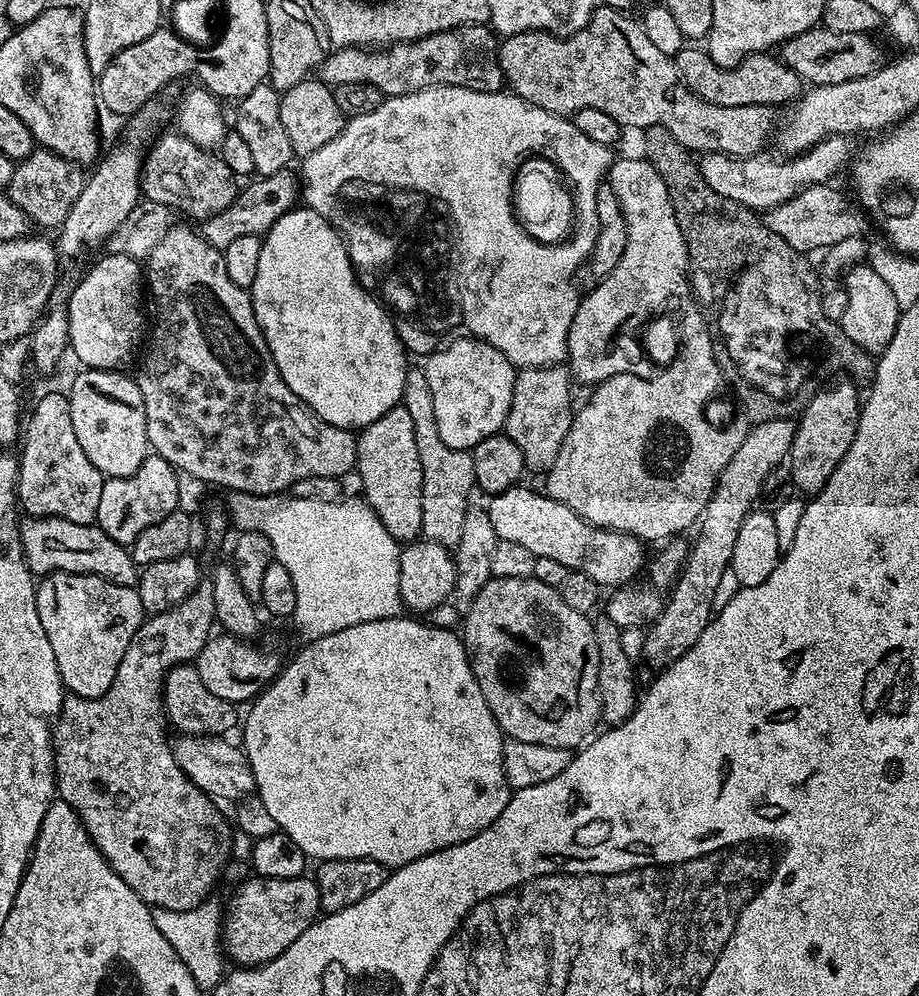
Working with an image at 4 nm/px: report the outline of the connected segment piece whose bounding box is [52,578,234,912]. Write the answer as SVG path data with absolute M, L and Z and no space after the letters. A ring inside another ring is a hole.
M204 578L201 579L200 585L193 590L189 594L187 598L184 599L178 606L174 606L170 610L166 610L165 612L157 612L155 614L149 615L147 619L145 619L144 623L141 624L138 631L136 631L136 637L130 642L130 646L126 650L126 654L122 658L122 662L118 666L118 674L116 675L115 682L110 686L110 690L106 693L105 696L100 696L97 700L84 700L81 696L69 695L67 699L65 699L64 707L60 709L59 716L55 717L54 727L52 730L52 747L54 749L54 771L56 773L56 790L59 796L59 799L63 801L65 804L69 804L74 811L77 812L80 816L80 821L84 823L84 829L88 831L90 834L90 838L92 839L92 843L95 844L96 848L99 849L101 854L104 855L104 859L107 860L108 865L113 868L118 874L118 878L122 878L122 882L126 882L126 886L130 886L130 890L134 890L134 894L138 894L138 898L142 898L144 903L151 906L153 909L158 908L166 908L168 910L178 910L179 912L185 912L190 908L196 908L199 904L203 904L205 900L209 899L213 895L212 887L216 884L216 879L220 876L220 871L224 868L224 863L228 860L228 855L232 852L232 832L234 833L233 825L230 823L228 825L228 820L226 817L220 813L221 805L217 803L215 799L208 796L201 789L198 788L187 777L187 774L184 773L180 768L178 762L175 760L175 754L173 752L173 745L170 743L170 740L167 740L164 737L164 732L160 729L160 720L159 716L162 716L162 689L164 687L164 673L169 672L172 668L175 668L176 665L182 664L188 661L191 661L198 653L202 650L202 646L206 646L206 642L210 639L214 632L214 621L216 619L216 611L214 610L214 594L212 593L212 581L211 579Z

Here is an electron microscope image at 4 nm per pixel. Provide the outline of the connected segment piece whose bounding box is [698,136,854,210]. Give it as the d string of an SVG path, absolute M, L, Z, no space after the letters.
M827 136L805 152L789 155L784 160L771 160L765 154L754 156L731 156L721 152L705 152L699 157L700 173L710 186L722 198L730 198L742 206L753 210L767 210L790 199L812 184L827 185L831 176L840 167L853 159L853 141L847 136Z

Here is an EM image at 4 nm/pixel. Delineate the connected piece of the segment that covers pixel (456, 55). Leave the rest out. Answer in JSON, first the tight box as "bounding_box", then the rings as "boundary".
{"bounding_box":[318,24,505,97],"boundary":[[[464,24],[460,28],[430,34],[421,40],[406,40],[393,44],[387,50],[373,50],[368,46],[337,47],[320,63],[318,76],[329,86],[346,82],[370,82],[370,86],[378,86],[378,90],[383,92],[385,97],[405,96],[423,88],[435,88],[437,84],[449,84],[455,88],[469,88],[479,92],[499,92],[505,87],[505,83],[496,57],[497,47],[498,40],[491,27],[484,24]]]}

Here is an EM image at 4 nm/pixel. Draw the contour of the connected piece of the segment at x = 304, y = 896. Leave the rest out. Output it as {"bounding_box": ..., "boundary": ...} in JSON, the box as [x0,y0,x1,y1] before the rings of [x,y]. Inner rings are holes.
{"bounding_box":[222,875,321,966],"boundary":[[[307,875],[298,878],[251,878],[232,896],[222,916],[222,944],[240,966],[265,964],[286,949],[321,915],[318,886]]]}

